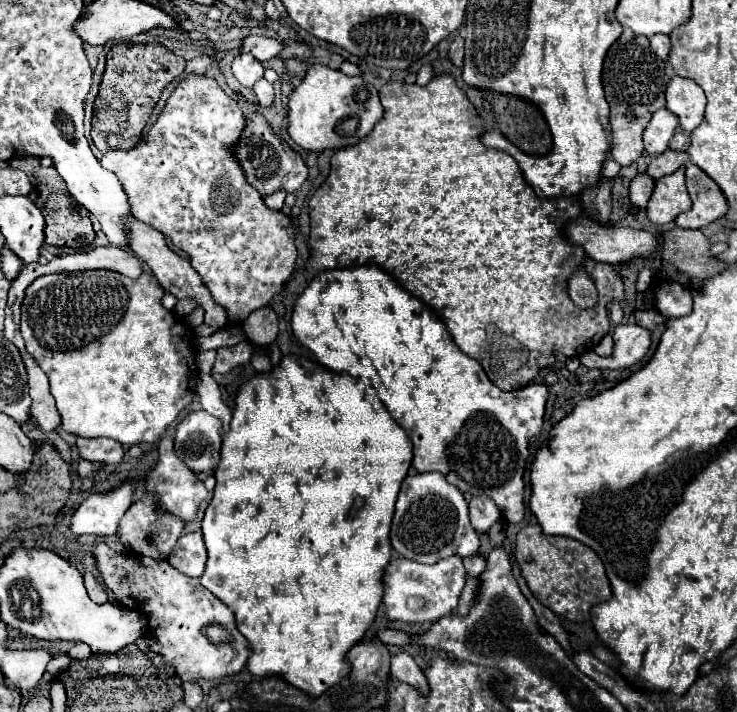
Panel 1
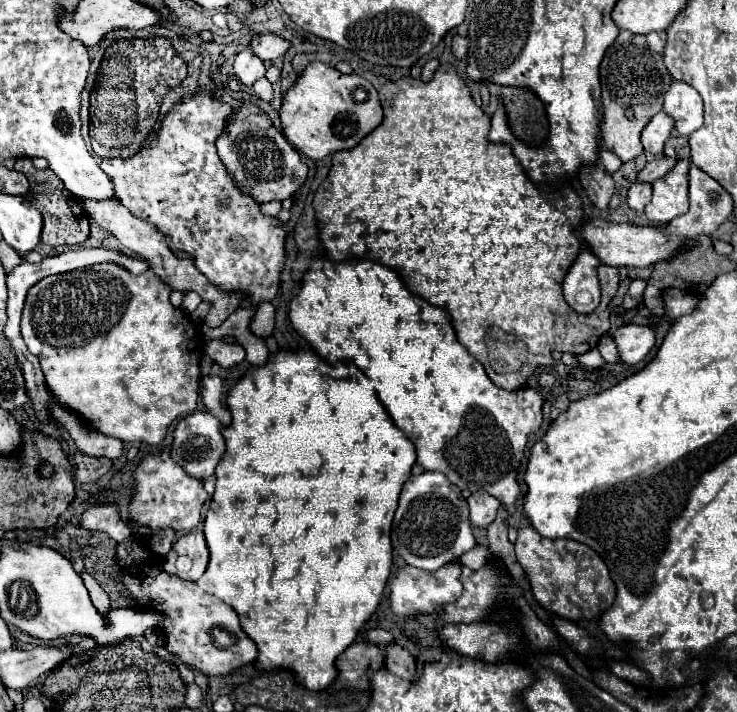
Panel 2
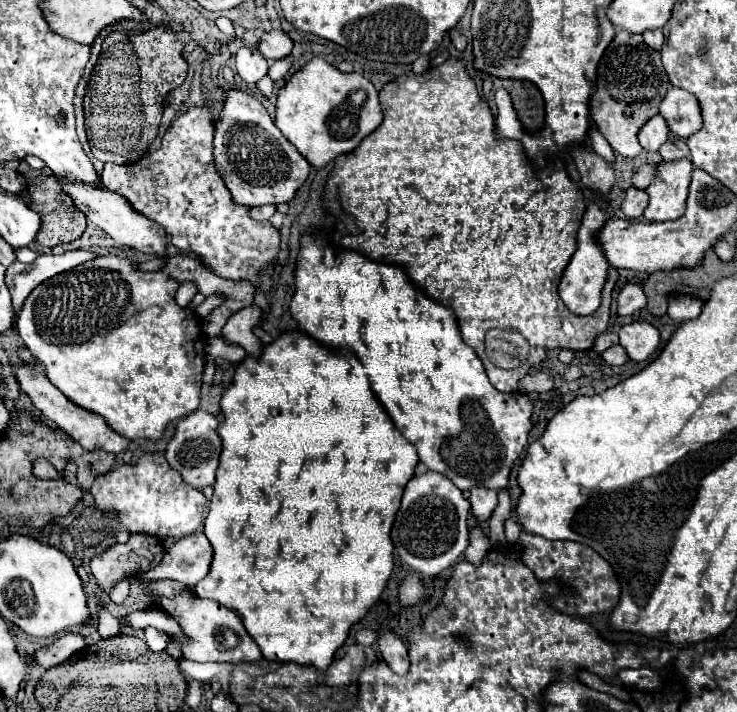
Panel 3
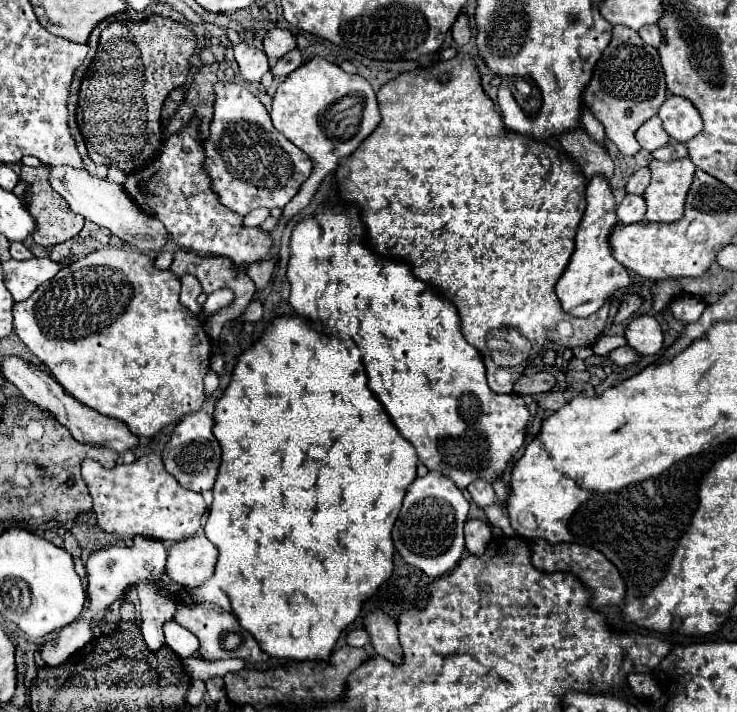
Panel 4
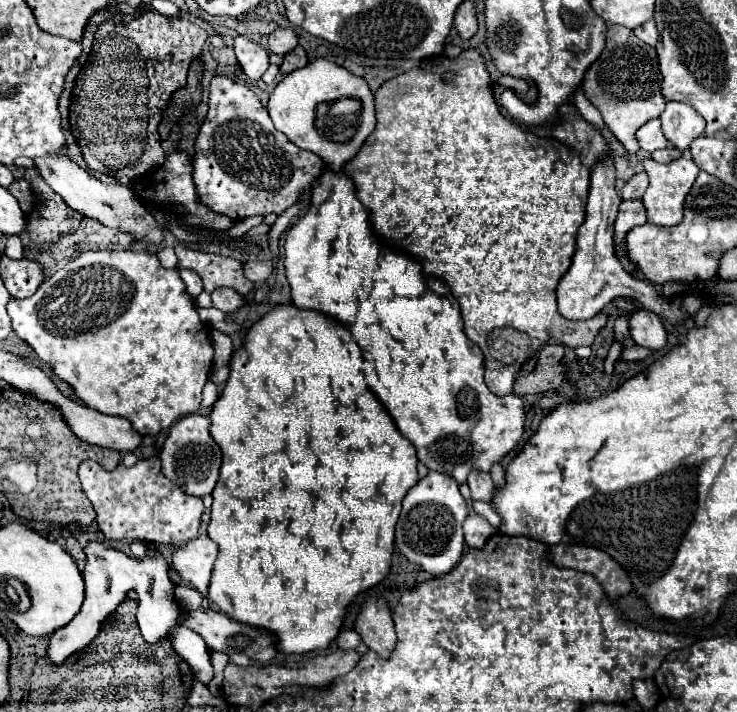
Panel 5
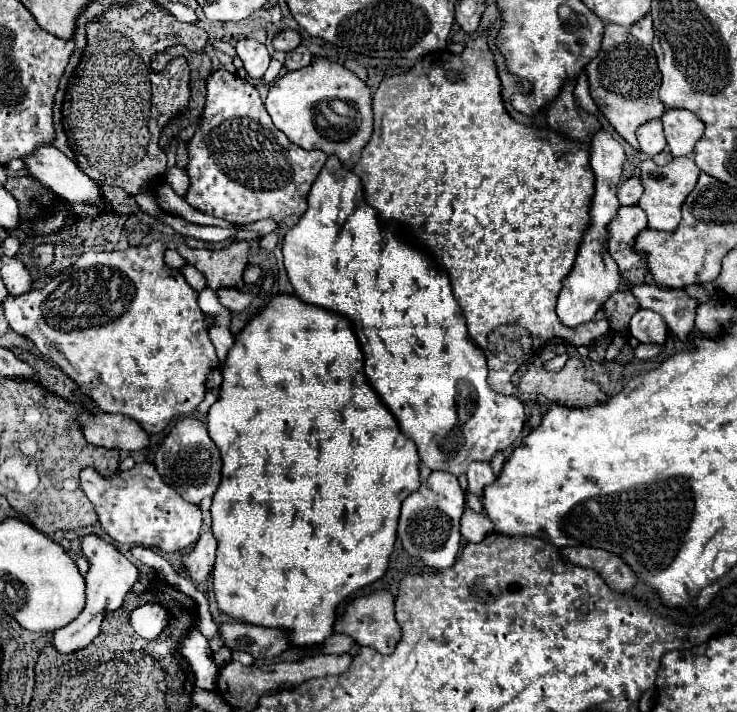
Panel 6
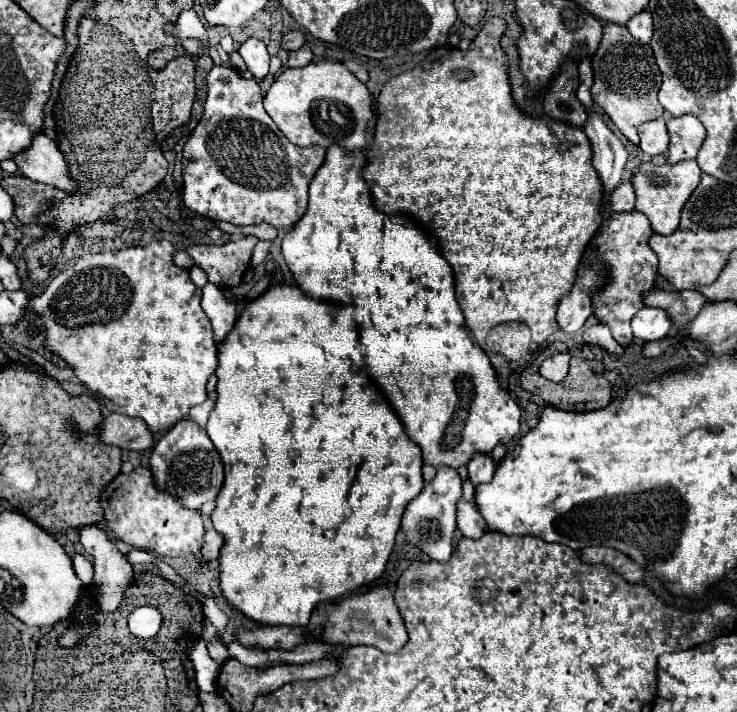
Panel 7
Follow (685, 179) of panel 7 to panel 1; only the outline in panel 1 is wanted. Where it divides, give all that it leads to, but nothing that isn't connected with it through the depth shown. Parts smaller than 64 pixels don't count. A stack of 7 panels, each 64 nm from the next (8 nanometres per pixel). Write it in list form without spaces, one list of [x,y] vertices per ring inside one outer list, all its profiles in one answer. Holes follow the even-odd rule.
[[[684,168],[656,180],[654,194],[646,206],[646,214],[654,224],[668,224],[690,208],[690,196],[684,184]]]

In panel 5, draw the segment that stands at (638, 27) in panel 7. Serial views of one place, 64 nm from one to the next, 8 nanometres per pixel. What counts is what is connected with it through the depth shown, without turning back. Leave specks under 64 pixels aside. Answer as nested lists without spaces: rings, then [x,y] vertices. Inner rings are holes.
[[[648,20],[648,22],[642,24],[640,28],[636,28],[634,34],[636,34],[642,42],[646,42],[646,44],[650,44],[650,46],[656,46],[656,42],[658,42],[658,30],[656,30],[654,20]]]

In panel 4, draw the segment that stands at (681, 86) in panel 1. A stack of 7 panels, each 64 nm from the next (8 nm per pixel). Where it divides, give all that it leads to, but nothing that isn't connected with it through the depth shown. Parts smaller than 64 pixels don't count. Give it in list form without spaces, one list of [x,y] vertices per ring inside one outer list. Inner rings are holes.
[[[670,94],[658,110],[664,122],[664,130],[676,142],[688,142],[702,130],[702,118],[694,104],[684,96]]]

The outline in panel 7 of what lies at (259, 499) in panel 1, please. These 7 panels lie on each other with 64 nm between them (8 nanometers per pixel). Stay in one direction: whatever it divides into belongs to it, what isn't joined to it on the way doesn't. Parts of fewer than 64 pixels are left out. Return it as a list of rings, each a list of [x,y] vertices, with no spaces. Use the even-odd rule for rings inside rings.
[[[278,284],[268,288],[262,296],[246,302],[246,308],[240,320],[236,322],[234,330],[218,346],[218,398],[216,406],[210,412],[206,432],[224,462],[224,484],[216,496],[216,508],[210,516],[216,532],[220,532],[224,538],[218,558],[220,592],[234,610],[264,626],[308,626],[310,616],[320,602],[332,602],[344,596],[346,592],[352,592],[354,588],[368,584],[374,578],[380,578],[386,568],[388,556],[394,548],[394,538],[400,530],[402,512],[408,500],[418,496],[422,490],[420,446],[406,436],[398,416],[390,410],[388,402],[384,400],[384,394],[372,384],[372,378],[366,372],[364,354],[370,344],[374,344],[374,336],[358,332],[358,324],[352,320],[352,310],[348,306],[332,302],[322,304],[318,300],[306,298],[296,286]]]

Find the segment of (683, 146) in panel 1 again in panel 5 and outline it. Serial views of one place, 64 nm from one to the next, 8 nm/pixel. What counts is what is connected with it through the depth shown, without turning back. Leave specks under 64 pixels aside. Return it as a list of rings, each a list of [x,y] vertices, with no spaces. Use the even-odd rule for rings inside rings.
[[[666,146],[666,148],[662,148],[662,150],[656,150],[656,152],[652,152],[652,158],[656,160],[656,162],[674,162],[676,158],[680,158],[682,156],[682,152],[678,150],[678,148],[674,148],[674,146]]]

